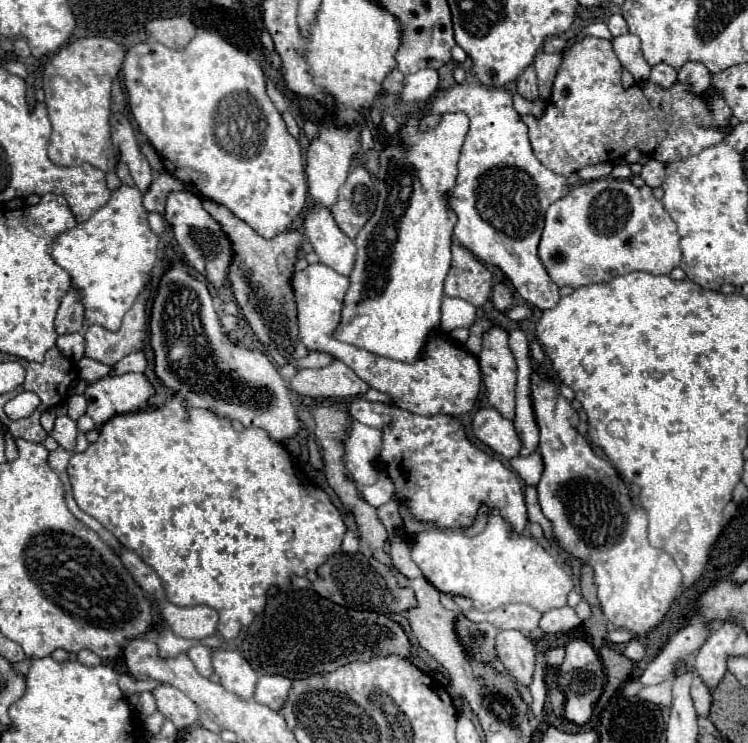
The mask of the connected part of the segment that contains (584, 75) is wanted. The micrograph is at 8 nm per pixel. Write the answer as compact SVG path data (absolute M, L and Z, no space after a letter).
M584 37L564 51L562 65L556 73L552 95L546 103L542 117L522 115L520 121L528 127L528 137L534 149L534 155L546 165L550 171L568 177L576 173L580 167L598 165L598 163L614 163L626 155L628 149L640 149L650 159L656 159L662 165L672 161L684 161L692 155L698 155L702 149L710 145L718 145L728 133L726 127L730 123L732 111L720 95L714 99L706 99L700 93L690 91L690 85L676 81L672 87L664 89L652 81L638 81L636 85L624 89L620 83L620 61L612 49L612 43L606 39Z

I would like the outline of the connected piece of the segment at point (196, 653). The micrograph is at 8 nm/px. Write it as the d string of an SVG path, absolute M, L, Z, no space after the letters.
M196 645L196 647L192 647L188 651L188 657L190 657L190 661L194 663L194 667L198 669L200 675L210 677L214 673L214 667L212 667L212 647Z

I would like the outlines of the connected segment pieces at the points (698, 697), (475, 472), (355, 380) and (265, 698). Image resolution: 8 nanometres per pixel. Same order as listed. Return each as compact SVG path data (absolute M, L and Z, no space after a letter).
M696 675L694 685L692 685L692 701L694 701L696 713L698 713L700 717L708 717L710 703L712 703L712 695L710 695L710 689L706 687L706 683L704 683L698 675Z
M360 397L352 399L350 415L384 431L380 459L386 463L386 471L396 485L396 497L378 509L378 517L392 537L400 537L402 531L402 517L398 513L400 503L406 503L416 519L434 521L438 527L468 527L472 525L478 507L486 503L488 507L498 507L516 533L524 531L528 517L520 479L502 465L500 459L486 455L470 443L460 421L450 419L448 415L420 417Z
M332 361L322 369L302 369L288 385L300 395L324 399L352 399L370 389L370 385L342 361Z
M262 675L258 679L256 691L254 691L254 701L258 701L260 705L266 705L274 711L280 711L282 705L286 703L288 691L290 691L292 681L286 677L278 677L278 675Z

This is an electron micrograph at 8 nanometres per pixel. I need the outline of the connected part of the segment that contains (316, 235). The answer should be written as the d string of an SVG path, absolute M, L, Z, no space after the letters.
M314 207L304 221L304 233L314 245L320 263L338 271L340 275L350 275L356 261L356 245L346 237L336 225L330 209Z

